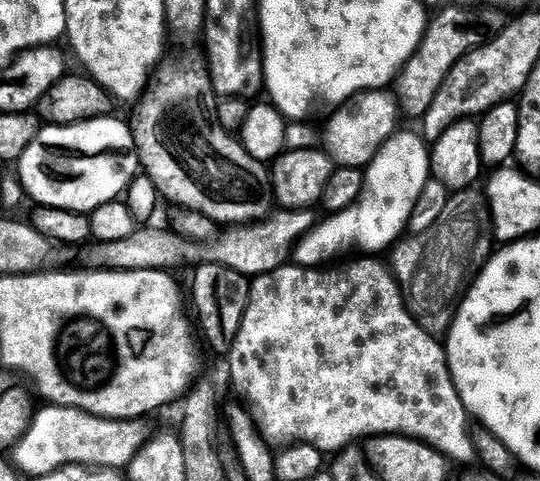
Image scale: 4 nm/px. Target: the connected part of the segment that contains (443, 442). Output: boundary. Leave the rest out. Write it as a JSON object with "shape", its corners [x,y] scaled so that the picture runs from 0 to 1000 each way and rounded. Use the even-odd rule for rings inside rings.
{"shape":[[[659,536],[654,549],[637,559],[615,557],[622,553],[594,553],[591,557],[567,557],[561,553],[528,553],[476,574],[465,584],[467,609],[459,613],[459,642],[448,661],[448,678],[441,686],[441,703],[430,721],[426,755],[430,755],[430,782],[437,798],[459,821],[457,838],[470,850],[470,863],[498,917],[533,915],[526,919],[561,919],[578,923],[602,944],[628,942],[624,923],[643,931],[654,919],[665,917],[672,902],[672,881],[681,890],[748,890],[744,906],[761,906],[785,917],[804,931],[815,933],[831,958],[867,965],[883,954],[881,927],[876,900],[867,894],[870,859],[861,848],[848,811],[841,802],[841,786],[830,767],[830,734],[824,717],[809,701],[780,678],[778,667],[763,655],[754,630],[750,609],[741,605],[741,588],[726,572],[724,555],[702,549],[696,536]]]}

